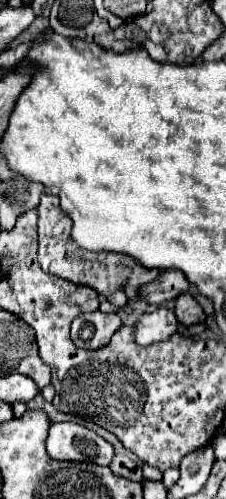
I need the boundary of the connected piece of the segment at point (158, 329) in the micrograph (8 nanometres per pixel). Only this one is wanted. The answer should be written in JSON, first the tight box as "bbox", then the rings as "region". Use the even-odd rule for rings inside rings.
{"bbox":[136,307,178,345],"region":[[[158,307],[152,313],[144,313],[136,325],[136,343],[148,345],[154,341],[166,341],[178,331],[178,319],[174,311]]]}

